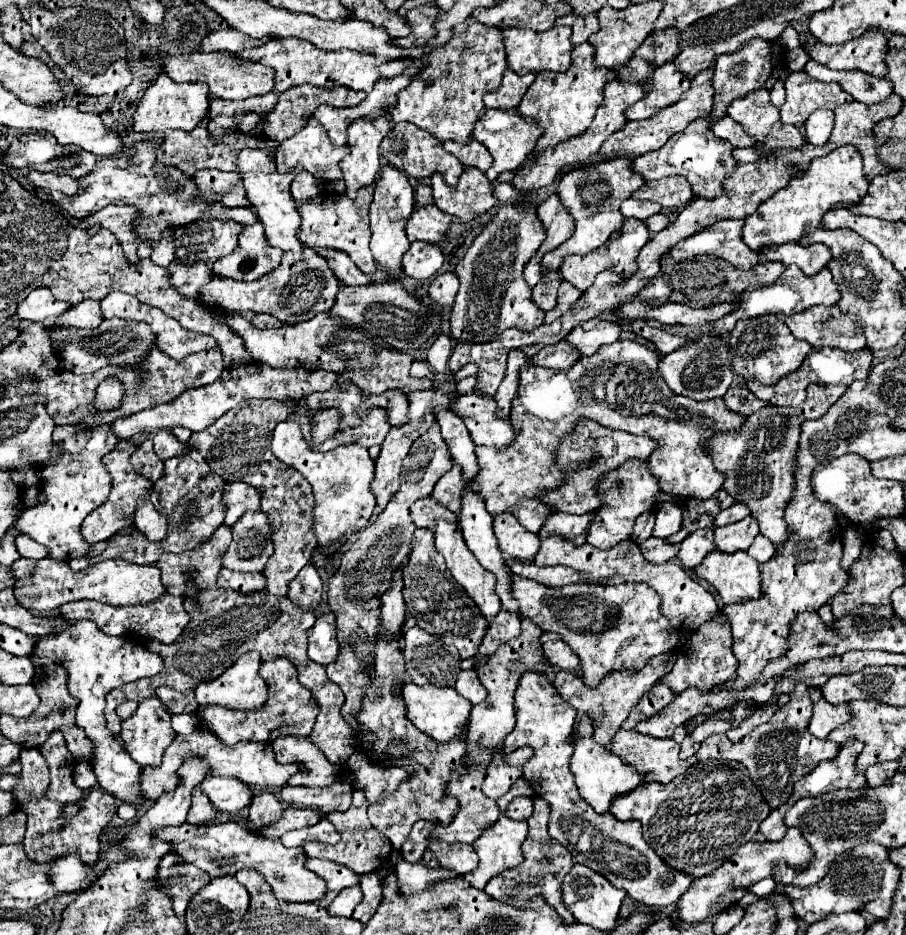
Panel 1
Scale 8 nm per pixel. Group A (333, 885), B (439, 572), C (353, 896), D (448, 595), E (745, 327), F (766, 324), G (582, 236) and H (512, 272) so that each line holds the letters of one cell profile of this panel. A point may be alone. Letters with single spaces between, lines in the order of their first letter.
A
B D
C
E F
G
H

